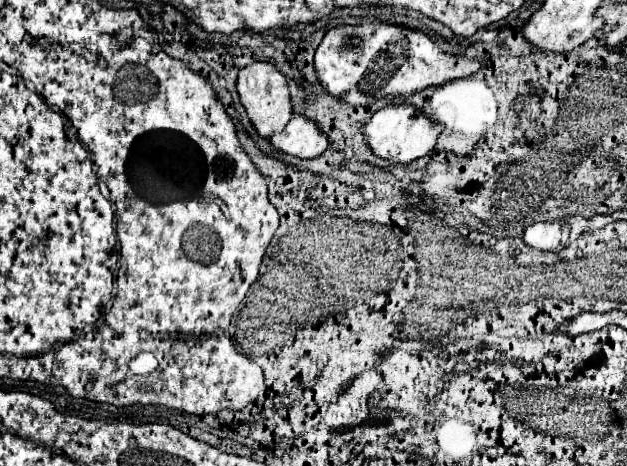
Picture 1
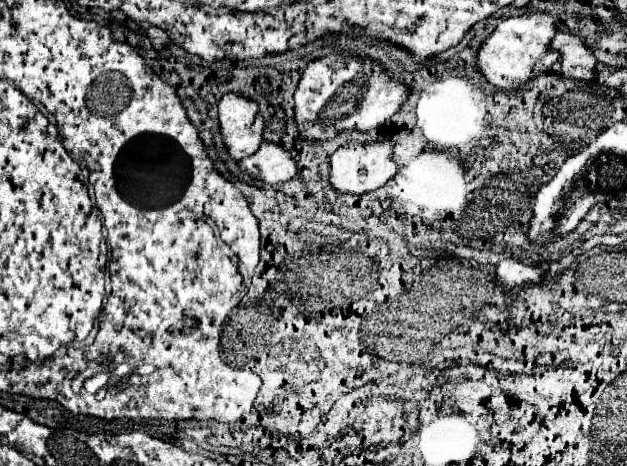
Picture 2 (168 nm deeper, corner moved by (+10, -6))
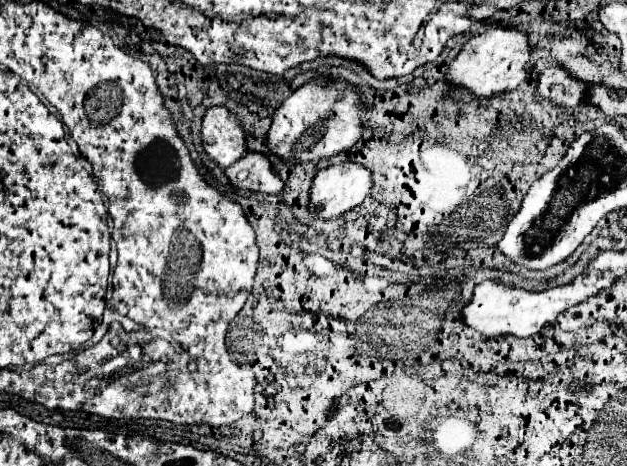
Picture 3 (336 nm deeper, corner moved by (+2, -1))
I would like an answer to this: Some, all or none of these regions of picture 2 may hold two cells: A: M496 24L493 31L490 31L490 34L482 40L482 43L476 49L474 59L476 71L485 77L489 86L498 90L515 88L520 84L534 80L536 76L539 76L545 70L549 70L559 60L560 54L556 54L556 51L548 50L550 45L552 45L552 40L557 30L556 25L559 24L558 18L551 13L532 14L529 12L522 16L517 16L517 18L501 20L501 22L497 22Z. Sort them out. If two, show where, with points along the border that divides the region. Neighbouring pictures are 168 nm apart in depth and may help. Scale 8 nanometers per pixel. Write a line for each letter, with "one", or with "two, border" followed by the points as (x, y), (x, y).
A: one

